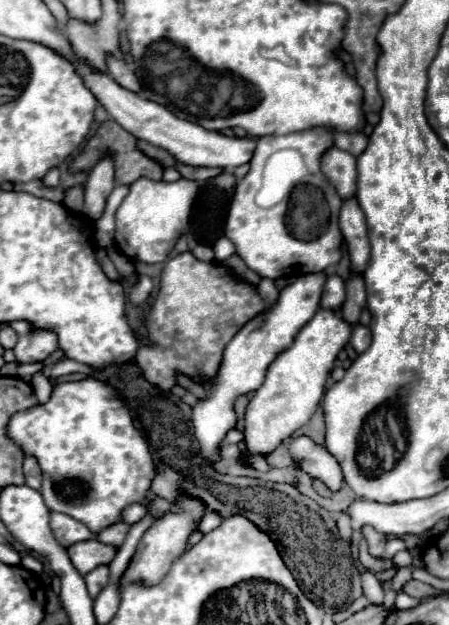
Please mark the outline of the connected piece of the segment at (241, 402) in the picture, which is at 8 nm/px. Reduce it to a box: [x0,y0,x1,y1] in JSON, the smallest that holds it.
[235,394,251,430]

